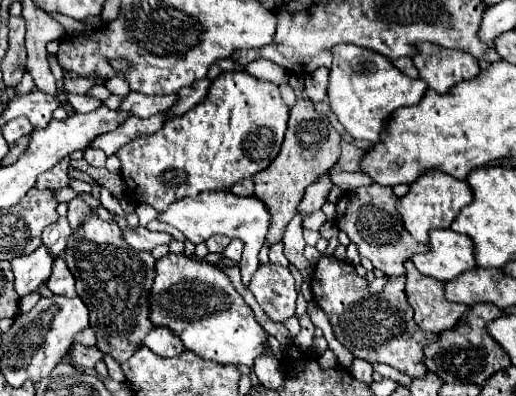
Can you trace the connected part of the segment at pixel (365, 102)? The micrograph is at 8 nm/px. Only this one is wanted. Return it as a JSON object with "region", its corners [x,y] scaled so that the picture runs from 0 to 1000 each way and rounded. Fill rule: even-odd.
{"region":[[[653,114],[641,124],[641,134],[645,164],[638,174],[634,215],[638,265],[641,280],[653,290],[657,311],[672,326],[672,336],[684,351],[731,361],[758,285],[773,270],[804,265],[828,230],[820,205],[781,194],[758,154],[734,144],[731,134],[719,134],[715,124],[696,124],[688,114]]]}

